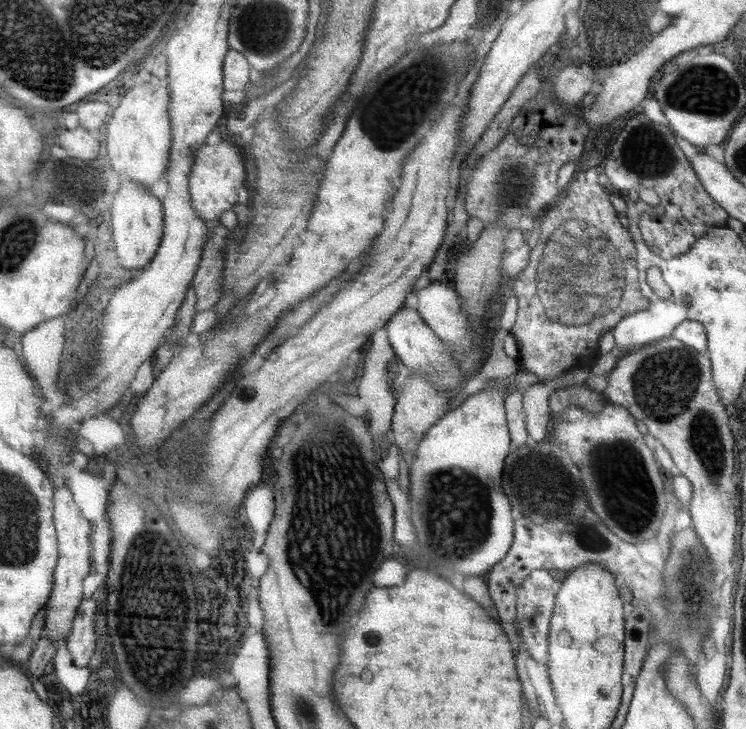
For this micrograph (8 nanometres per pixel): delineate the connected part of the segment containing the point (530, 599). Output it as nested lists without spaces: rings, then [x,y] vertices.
[[[535,570],[531,572],[529,580],[521,584],[519,588],[519,614],[517,622],[521,626],[521,634],[529,646],[529,652],[535,660],[541,664],[549,664],[551,656],[551,628],[553,628],[553,618],[557,612],[557,594],[559,594],[559,584],[547,570]]]

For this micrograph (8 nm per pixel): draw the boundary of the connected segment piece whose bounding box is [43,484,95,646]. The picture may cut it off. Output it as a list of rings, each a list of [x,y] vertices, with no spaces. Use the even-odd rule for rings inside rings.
[[[55,484],[55,504],[57,504],[57,512],[55,512],[55,520],[57,520],[57,530],[59,530],[59,542],[61,542],[61,560],[57,566],[57,584],[55,584],[55,592],[51,602],[47,604],[45,610],[45,632],[51,634],[53,644],[57,646],[57,636],[61,634],[63,640],[67,640],[73,634],[73,624],[77,620],[77,612],[81,608],[81,602],[85,598],[85,580],[93,574],[93,530],[95,524],[91,520],[85,518],[81,506],[75,500],[73,490],[63,484],[57,486]]]

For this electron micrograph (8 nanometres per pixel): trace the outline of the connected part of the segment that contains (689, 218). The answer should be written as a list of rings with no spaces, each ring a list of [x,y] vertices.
[[[633,114],[631,120],[625,122],[623,130],[615,136],[615,142],[609,150],[609,160],[605,164],[605,174],[609,178],[607,182],[611,188],[617,188],[625,194],[629,190],[639,192],[643,188],[651,188],[659,196],[665,214],[659,216],[655,212],[643,212],[637,220],[637,230],[641,234],[643,244],[647,244],[647,248],[663,260],[681,256],[683,252],[691,250],[691,246],[701,236],[705,236],[707,228],[723,228],[729,216],[705,192],[695,170],[691,168],[691,162],[683,156],[673,136],[675,134],[669,124],[655,124],[647,116]]]

